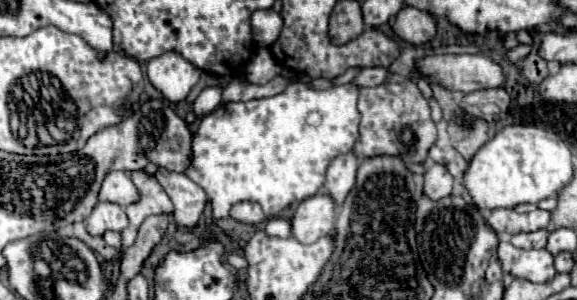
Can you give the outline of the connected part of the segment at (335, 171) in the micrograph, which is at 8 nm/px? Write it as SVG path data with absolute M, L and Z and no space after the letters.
M354 152L338 154L330 160L324 188L334 200L334 204L342 204L348 192L352 190L354 180L356 180L356 168L358 168L358 158L354 156Z

